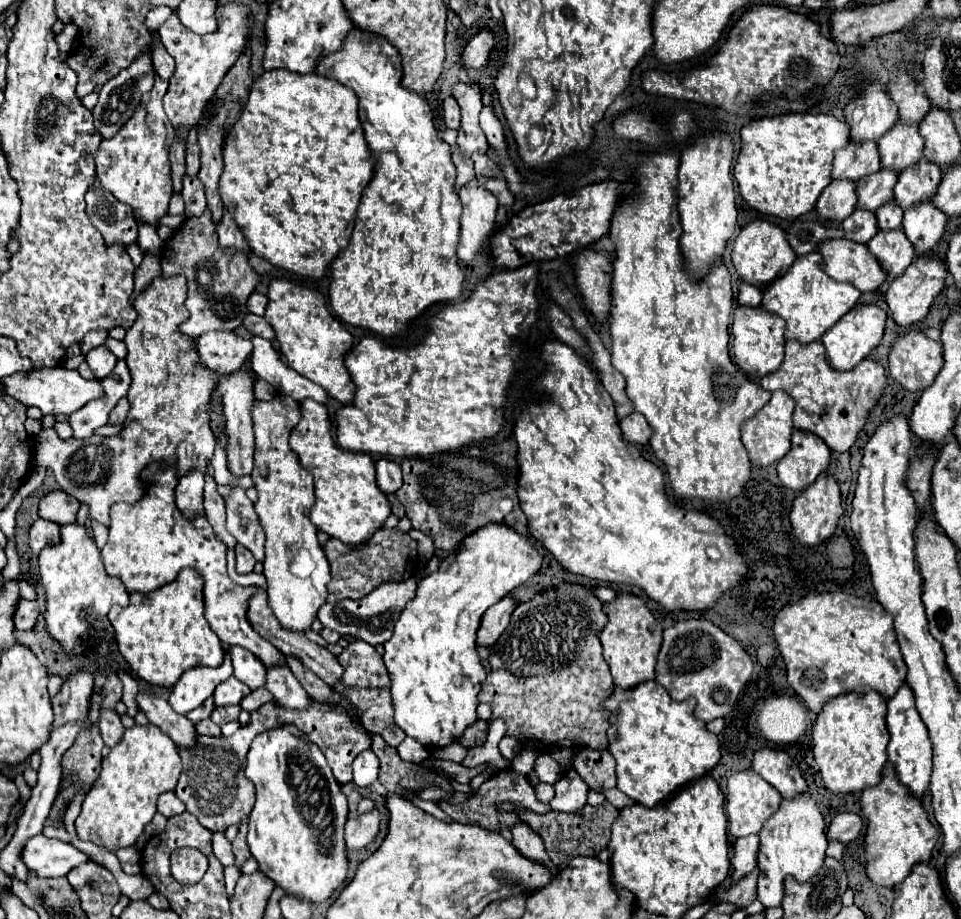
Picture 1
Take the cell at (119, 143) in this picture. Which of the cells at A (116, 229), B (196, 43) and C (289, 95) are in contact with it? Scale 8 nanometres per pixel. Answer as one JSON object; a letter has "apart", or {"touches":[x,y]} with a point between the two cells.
{"A":{"touches":[117,198]},"B":{"touches":[165,111]},"C":"apart"}

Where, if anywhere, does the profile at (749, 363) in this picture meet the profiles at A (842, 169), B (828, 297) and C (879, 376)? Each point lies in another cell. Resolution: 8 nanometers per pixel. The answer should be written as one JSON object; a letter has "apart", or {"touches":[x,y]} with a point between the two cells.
{"A":"apart","B":{"touches":[777,316]},"C":{"touches":[779,365]}}

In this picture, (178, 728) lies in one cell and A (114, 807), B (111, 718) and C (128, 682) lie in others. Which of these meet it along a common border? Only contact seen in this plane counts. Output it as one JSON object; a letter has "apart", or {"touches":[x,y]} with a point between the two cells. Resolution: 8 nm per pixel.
{"A":{"touches":[165,733]},"B":"apart","C":{"touches":[136,701]}}

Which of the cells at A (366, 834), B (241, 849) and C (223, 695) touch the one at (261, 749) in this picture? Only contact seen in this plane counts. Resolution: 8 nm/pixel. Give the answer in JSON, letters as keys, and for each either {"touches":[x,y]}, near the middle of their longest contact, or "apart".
{"A":{"touches":[344,836]},"B":{"touches":[246,838]},"C":"apart"}

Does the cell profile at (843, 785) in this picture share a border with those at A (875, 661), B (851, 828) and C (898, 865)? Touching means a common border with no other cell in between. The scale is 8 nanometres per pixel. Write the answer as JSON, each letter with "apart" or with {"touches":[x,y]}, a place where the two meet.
{"A":{"touches":[852,691]},"B":"apart","C":{"touches":[879,781]}}

